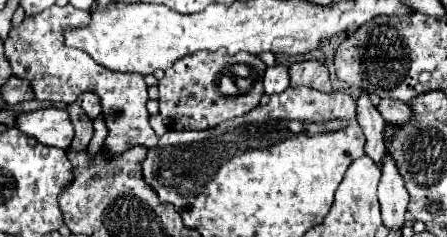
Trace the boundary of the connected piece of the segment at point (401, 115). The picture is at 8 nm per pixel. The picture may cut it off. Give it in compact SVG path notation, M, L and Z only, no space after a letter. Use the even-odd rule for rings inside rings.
M381 99L377 105L377 111L383 115L385 121L391 121L391 123L405 123L407 119L411 119L411 111L403 101Z

